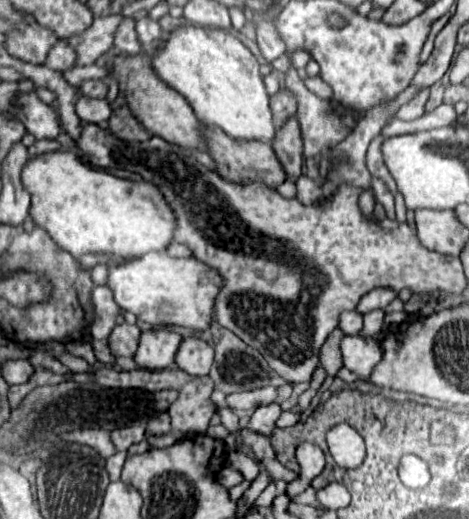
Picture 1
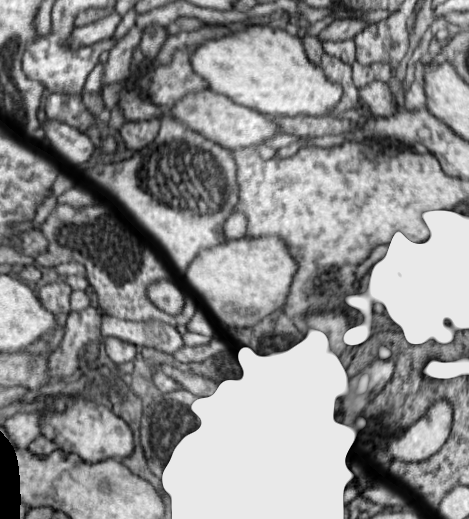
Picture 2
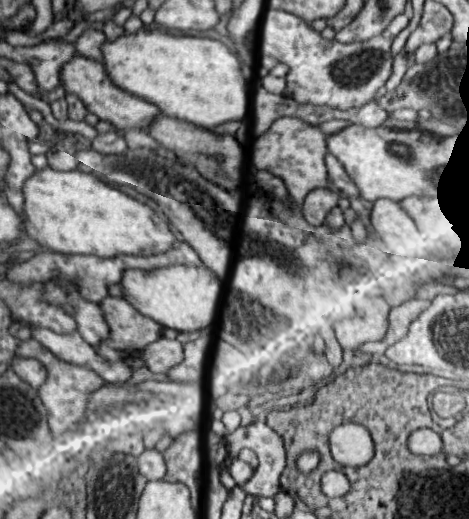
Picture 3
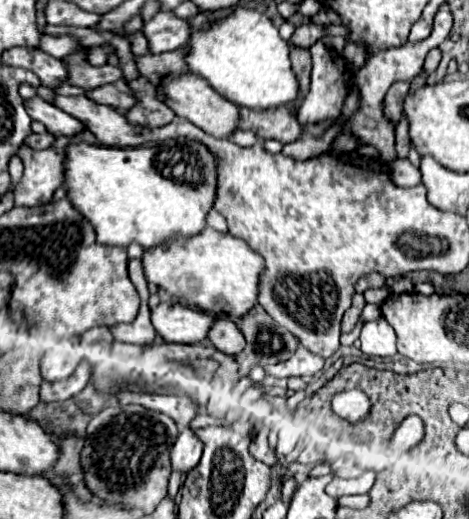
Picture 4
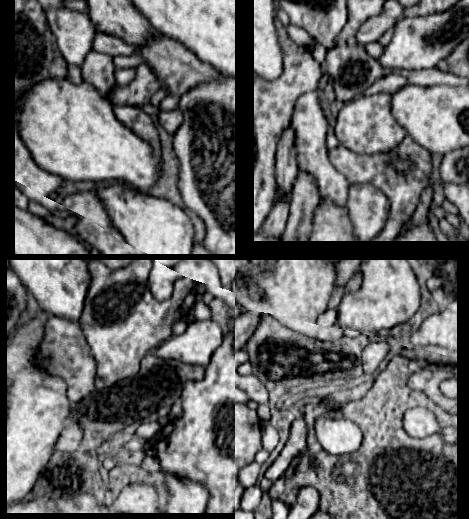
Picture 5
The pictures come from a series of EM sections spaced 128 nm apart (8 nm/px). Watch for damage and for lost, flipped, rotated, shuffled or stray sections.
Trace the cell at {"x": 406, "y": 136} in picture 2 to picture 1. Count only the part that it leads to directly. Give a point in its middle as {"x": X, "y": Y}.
{"x": 441, "y": 232}

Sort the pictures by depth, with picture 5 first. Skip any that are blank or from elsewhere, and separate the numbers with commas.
5, 3, 1, 4, 2

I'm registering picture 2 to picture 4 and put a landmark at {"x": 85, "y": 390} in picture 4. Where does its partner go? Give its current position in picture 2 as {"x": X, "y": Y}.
{"x": 136, "y": 370}

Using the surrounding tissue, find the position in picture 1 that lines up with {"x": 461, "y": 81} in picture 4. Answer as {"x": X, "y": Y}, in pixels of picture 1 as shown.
{"x": 452, "y": 122}

